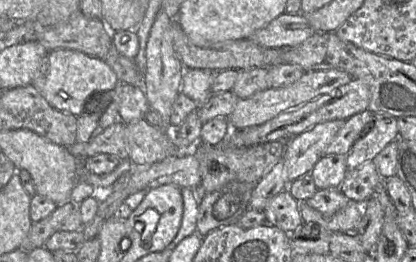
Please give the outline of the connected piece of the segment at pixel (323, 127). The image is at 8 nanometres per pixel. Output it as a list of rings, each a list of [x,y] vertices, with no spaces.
[[[333,120],[317,124],[286,143],[282,159],[288,184],[311,172],[344,123],[345,120]]]

